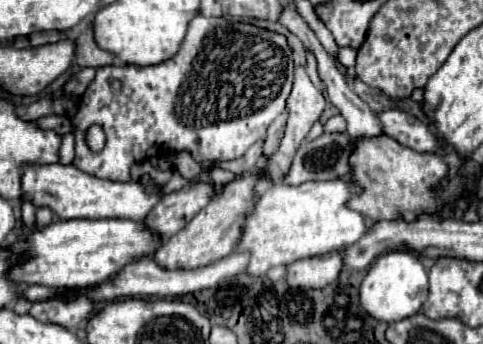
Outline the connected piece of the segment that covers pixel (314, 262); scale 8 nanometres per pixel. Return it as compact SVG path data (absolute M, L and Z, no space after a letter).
M341 252L321 258L305 258L287 266L287 282L293 288L325 288L335 282L345 268Z

